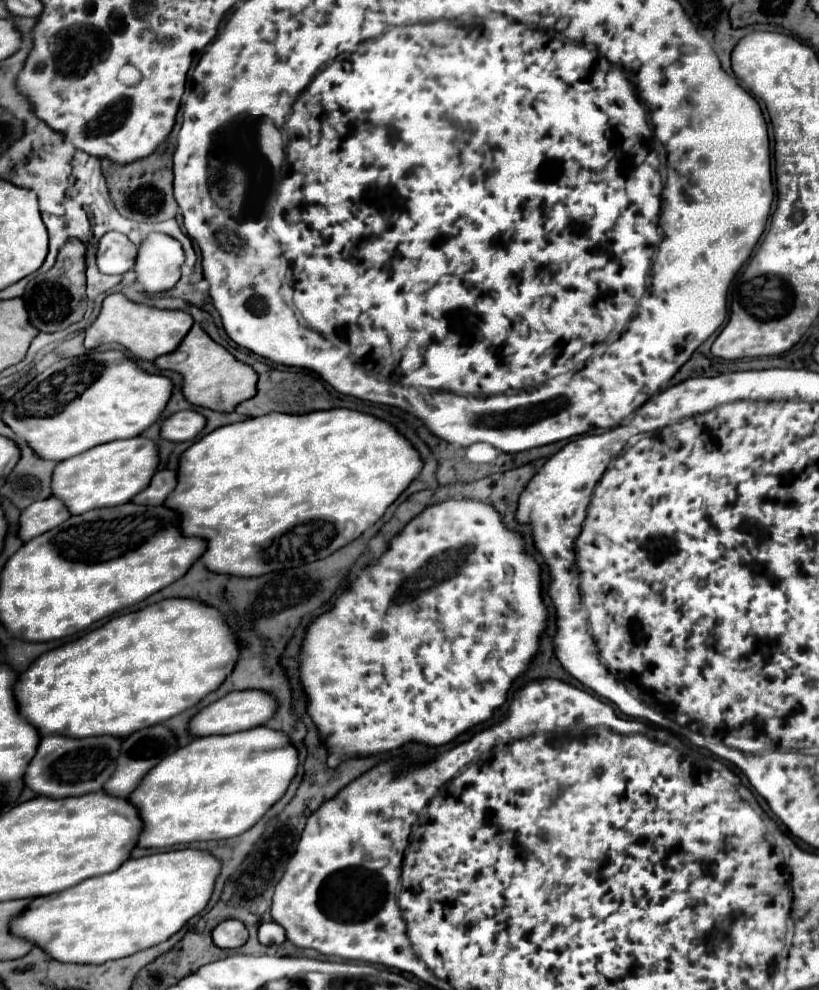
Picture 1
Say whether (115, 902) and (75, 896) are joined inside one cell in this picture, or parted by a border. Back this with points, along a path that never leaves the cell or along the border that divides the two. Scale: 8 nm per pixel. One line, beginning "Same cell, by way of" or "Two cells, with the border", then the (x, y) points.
Same cell, by way of (95, 898)

